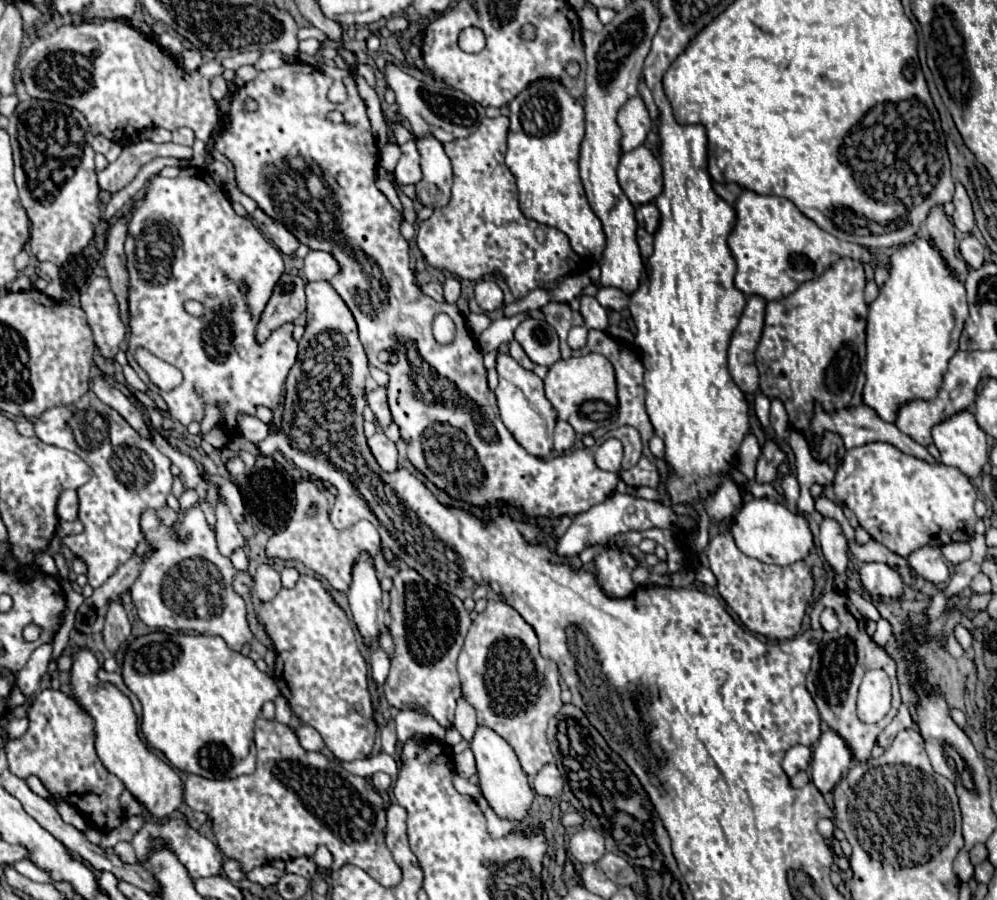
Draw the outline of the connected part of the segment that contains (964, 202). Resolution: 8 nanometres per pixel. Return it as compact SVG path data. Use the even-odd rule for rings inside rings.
M955 182L955 196L953 196L953 204L955 204L955 212L951 216L953 224L957 230L961 232L971 232L975 228L975 218L973 218L973 210L971 210L971 200L965 192L965 188Z

